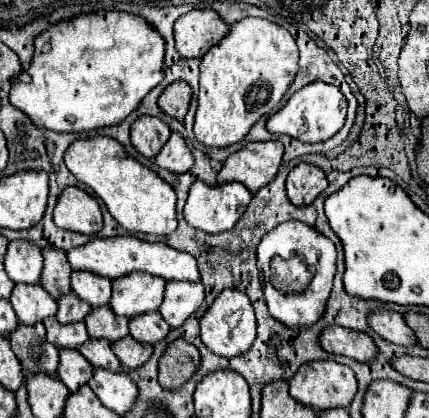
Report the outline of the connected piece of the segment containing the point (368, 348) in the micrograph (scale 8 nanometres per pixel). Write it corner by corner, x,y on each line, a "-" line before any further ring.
327,327
325,333
321,335
321,347
327,353
351,357
359,363
373,361
379,353
375,341
369,335
345,327

